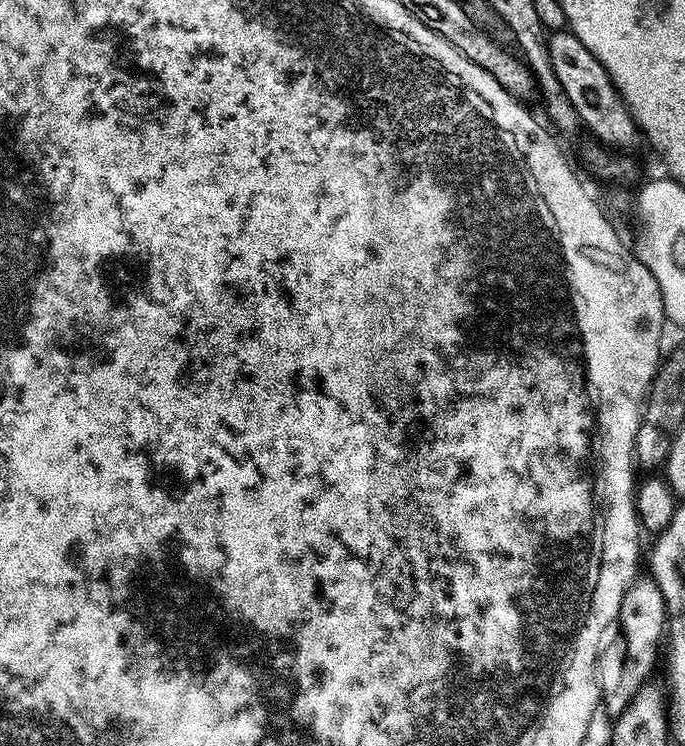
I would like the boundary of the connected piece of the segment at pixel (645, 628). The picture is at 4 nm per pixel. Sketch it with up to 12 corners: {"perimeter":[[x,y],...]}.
{"perimeter":[[633,580],[620,633],[596,661],[600,699],[619,714],[656,664],[662,590]]}

